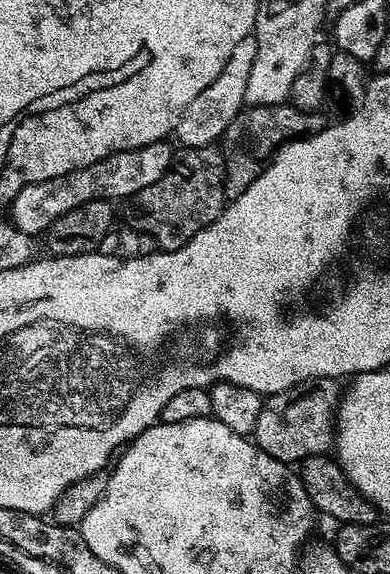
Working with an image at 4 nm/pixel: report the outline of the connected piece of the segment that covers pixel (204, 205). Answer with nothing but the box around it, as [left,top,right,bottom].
[127,145,223,252]

